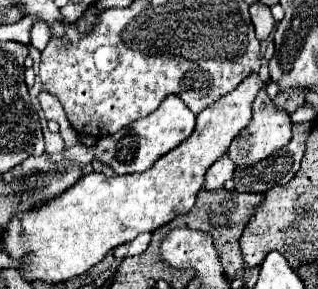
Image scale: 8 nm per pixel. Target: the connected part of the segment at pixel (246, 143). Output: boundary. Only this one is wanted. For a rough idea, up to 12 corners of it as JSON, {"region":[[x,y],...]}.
{"region":[[262,89],[252,121],[232,141],[236,165],[254,165],[292,139],[292,119]]}

